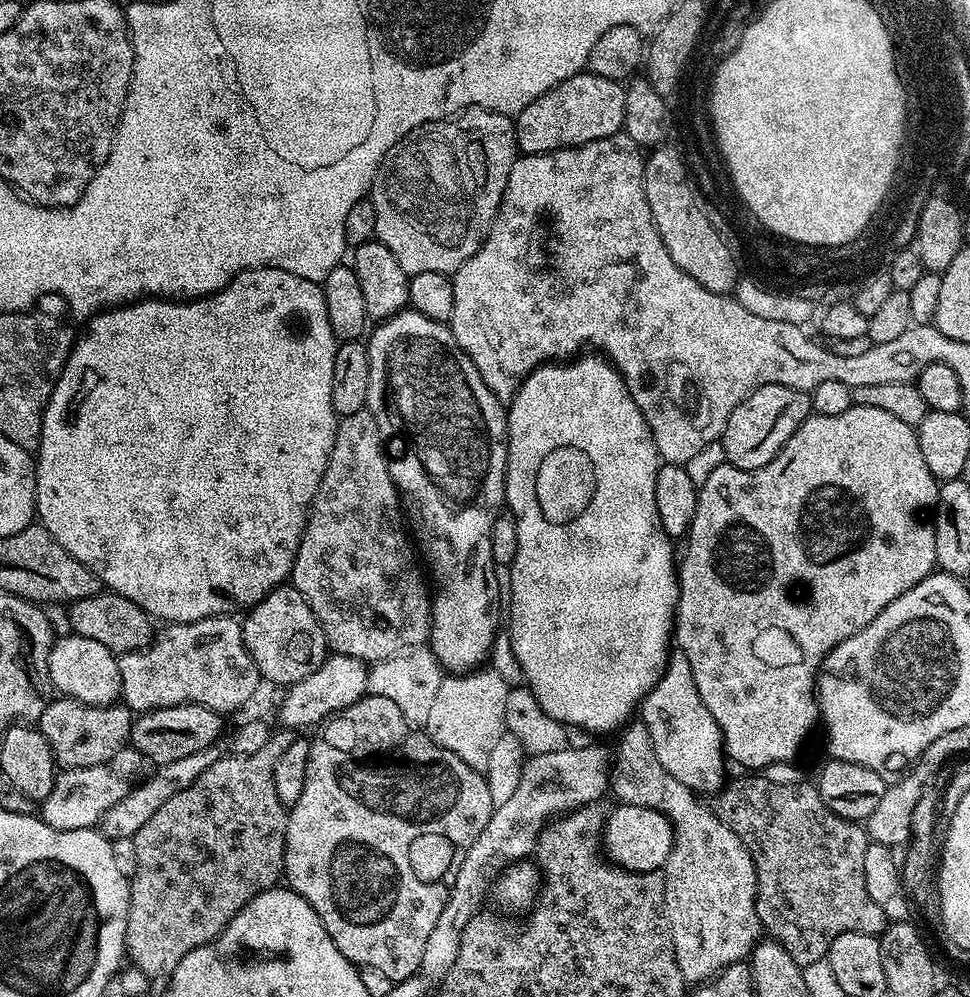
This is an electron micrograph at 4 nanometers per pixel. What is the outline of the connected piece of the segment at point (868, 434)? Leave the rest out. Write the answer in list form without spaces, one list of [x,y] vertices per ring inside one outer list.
[[[853,404],[850,410],[845,410],[842,414],[830,414],[829,416],[810,414],[801,422],[798,430],[794,430],[794,434],[784,443],[779,454],[770,462],[766,462],[766,466],[755,468],[754,470],[742,470],[726,462],[722,466],[718,466],[718,470],[714,470],[714,474],[710,474],[710,478],[706,478],[704,484],[699,485],[696,494],[694,518],[688,528],[686,537],[688,549],[685,550],[684,560],[682,556],[682,563],[678,568],[680,601],[676,604],[674,644],[679,651],[686,654],[687,660],[690,661],[690,674],[694,674],[694,686],[698,686],[698,694],[702,694],[702,702],[706,702],[706,710],[710,710],[710,714],[714,714],[714,722],[718,722],[720,733],[724,739],[724,751],[731,763],[733,760],[734,763],[741,764],[744,767],[741,769],[744,770],[763,770],[772,764],[782,764],[797,759],[795,756],[803,750],[804,743],[808,740],[808,735],[815,728],[818,728],[820,702],[816,695],[816,677],[820,675],[820,664],[830,654],[830,650],[834,646],[846,642],[846,638],[858,634],[858,630],[870,626],[870,622],[874,622],[874,618],[878,618],[878,614],[882,614],[882,610],[886,610],[886,606],[890,606],[890,602],[894,602],[894,598],[898,598],[902,594],[906,594],[906,590],[918,586],[918,582],[922,582],[922,578],[932,575],[934,569],[937,567],[936,525],[930,519],[930,513],[935,509],[939,498],[940,484],[936,476],[930,474],[930,466],[926,466],[926,461],[922,459],[922,450],[918,446],[915,427],[906,422],[901,422],[898,418],[894,418],[894,414],[886,414],[886,410],[874,410],[874,406],[862,406],[861,404]]]

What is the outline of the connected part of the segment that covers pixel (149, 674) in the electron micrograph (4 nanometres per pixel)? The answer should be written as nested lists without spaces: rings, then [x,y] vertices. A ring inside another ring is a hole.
[[[235,615],[211,616],[198,622],[185,624],[165,623],[164,628],[153,635],[152,640],[137,652],[126,652],[119,657],[123,703],[133,713],[153,712],[155,708],[178,706],[179,704],[197,704],[221,714],[229,714],[240,708],[262,685],[260,671],[244,645],[244,630],[241,621]]]

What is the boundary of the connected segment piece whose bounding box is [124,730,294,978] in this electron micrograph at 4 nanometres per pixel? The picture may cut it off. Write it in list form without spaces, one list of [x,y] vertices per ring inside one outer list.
[[[288,730],[273,731],[272,736],[254,754],[238,756],[235,754],[221,755],[210,767],[194,782],[194,786],[186,786],[186,790],[178,790],[174,798],[169,798],[160,809],[146,821],[146,826],[138,830],[138,834],[132,837],[130,847],[136,855],[136,873],[131,873],[130,887],[128,890],[128,917],[126,918],[126,938],[124,939],[124,950],[131,967],[142,970],[150,978],[167,978],[172,971],[190,954],[190,950],[198,950],[198,946],[206,946],[211,940],[219,936],[220,931],[228,925],[238,913],[242,911],[258,894],[277,887],[284,875],[284,847],[286,846],[286,826],[288,825],[288,812],[285,805],[281,804],[278,794],[274,790],[274,766],[278,758],[282,758],[282,750],[290,746],[294,738],[293,733]]]

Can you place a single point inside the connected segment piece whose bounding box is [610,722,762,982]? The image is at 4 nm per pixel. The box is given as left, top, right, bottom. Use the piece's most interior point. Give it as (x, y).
(709, 879)

